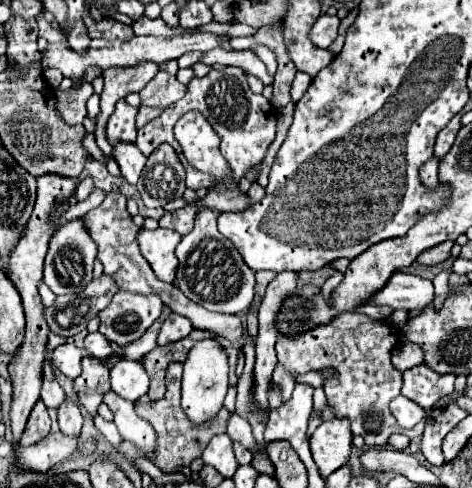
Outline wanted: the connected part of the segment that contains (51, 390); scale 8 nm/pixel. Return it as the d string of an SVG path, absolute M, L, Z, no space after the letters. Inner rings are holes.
M46 359L44 363L44 375L42 375L42 393L40 399L46 403L48 409L58 409L64 401L66 401L66 393L64 389L58 385L58 381L54 379L54 367L50 365L50 361Z

